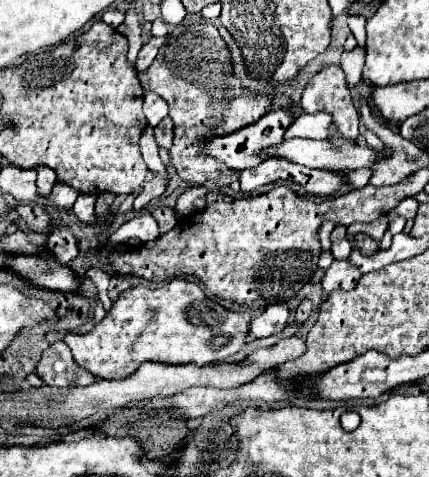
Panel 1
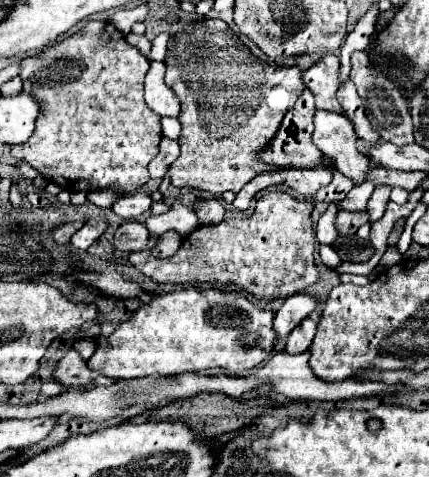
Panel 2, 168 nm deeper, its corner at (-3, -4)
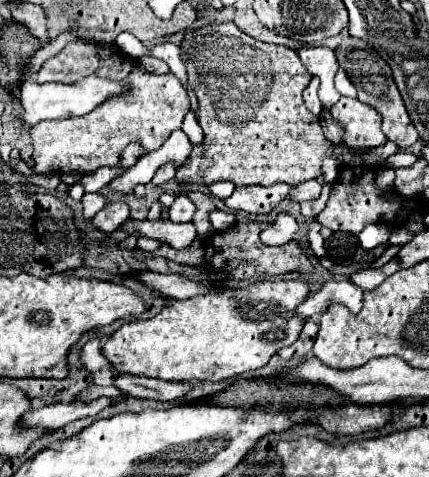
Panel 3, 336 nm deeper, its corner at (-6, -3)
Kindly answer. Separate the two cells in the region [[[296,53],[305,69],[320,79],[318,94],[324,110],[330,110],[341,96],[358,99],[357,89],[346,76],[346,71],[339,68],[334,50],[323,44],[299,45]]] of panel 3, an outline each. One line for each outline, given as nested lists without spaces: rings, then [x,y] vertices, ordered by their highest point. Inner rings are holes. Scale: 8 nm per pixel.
[[[323,44],[318,46],[299,45],[296,50],[303,66],[312,76],[320,79],[318,94],[322,101],[324,110],[330,110],[341,94],[335,90],[334,77],[339,70],[339,64],[335,58],[334,50]]]
[[[342,68],[337,70],[337,74],[334,77],[335,90],[341,94],[341,96],[349,97],[351,99],[358,99],[357,89],[353,86],[350,79],[346,76],[346,71]]]

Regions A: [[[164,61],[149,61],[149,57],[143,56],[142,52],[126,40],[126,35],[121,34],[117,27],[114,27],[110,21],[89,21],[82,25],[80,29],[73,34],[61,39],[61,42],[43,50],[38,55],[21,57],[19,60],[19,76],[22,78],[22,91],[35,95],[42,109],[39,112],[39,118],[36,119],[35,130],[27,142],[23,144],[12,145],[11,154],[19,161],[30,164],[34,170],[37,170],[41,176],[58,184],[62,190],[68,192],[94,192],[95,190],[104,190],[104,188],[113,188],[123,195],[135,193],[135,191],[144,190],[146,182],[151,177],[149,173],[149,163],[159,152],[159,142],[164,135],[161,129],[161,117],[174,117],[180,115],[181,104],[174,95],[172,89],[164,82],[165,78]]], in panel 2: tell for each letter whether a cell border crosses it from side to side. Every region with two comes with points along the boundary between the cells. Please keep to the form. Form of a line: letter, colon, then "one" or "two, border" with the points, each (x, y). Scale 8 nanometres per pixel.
A: two, border (150, 61), (143, 79), (143, 98), (160, 117)

